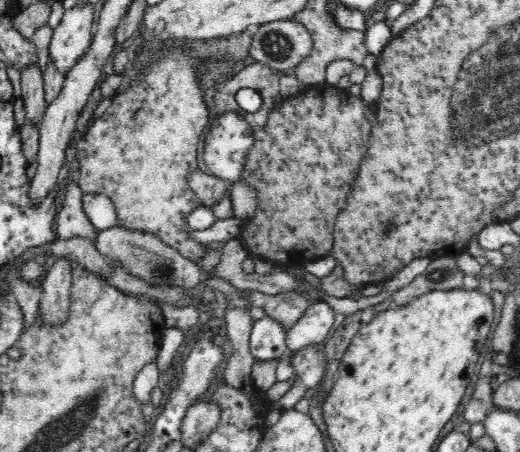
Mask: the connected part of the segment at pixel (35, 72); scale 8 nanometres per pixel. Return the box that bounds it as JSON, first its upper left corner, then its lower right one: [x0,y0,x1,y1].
[19,60,48,125]

